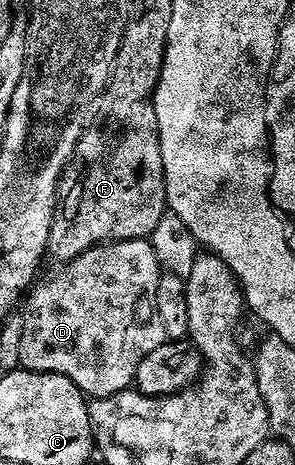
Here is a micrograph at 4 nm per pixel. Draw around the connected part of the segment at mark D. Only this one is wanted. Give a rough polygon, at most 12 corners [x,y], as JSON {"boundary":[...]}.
{"boundary":[[93,245],[39,280],[19,366],[90,399],[166,340],[156,251]]}

